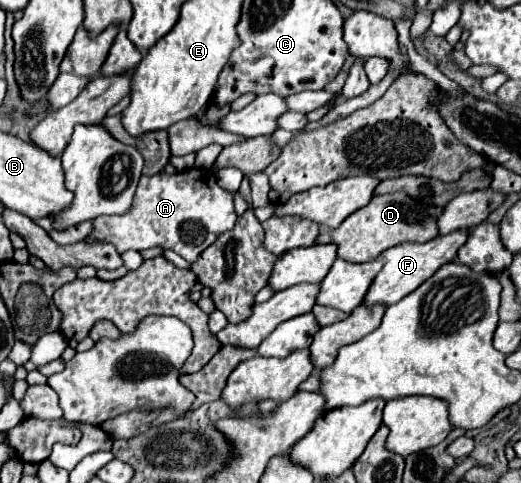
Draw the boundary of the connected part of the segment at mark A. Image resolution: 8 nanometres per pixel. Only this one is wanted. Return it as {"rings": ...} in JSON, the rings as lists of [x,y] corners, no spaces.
{"rings":[[[190,169],[174,175],[162,171],[152,177],[142,177],[130,213],[122,217],[94,219],[86,243],[112,243],[118,253],[162,247],[172,249],[188,263],[194,263],[198,255],[218,239],[220,233],[234,227],[236,213],[232,197],[234,193],[218,187],[214,171],[210,169]]]}

